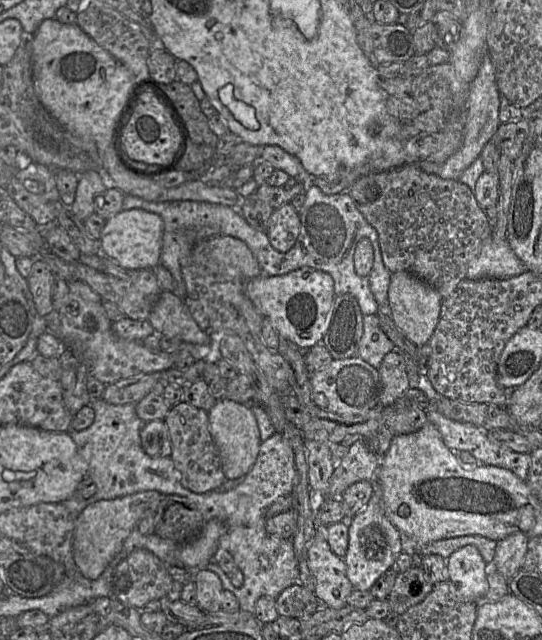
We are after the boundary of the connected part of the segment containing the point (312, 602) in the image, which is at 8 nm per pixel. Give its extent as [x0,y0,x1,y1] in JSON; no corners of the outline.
[275,584,322,620]

